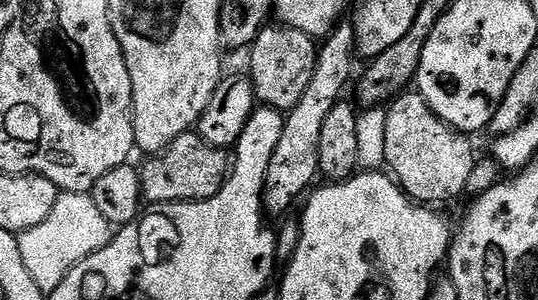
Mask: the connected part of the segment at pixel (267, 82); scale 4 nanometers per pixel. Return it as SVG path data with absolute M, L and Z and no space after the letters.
M276 26L262 27L261 32L248 48L247 75L253 81L253 94L260 106L273 107L277 111L288 113L292 107L299 105L299 97L303 97L303 89L307 89L307 84L311 81L311 73L315 71L319 43L314 36L294 27Z

